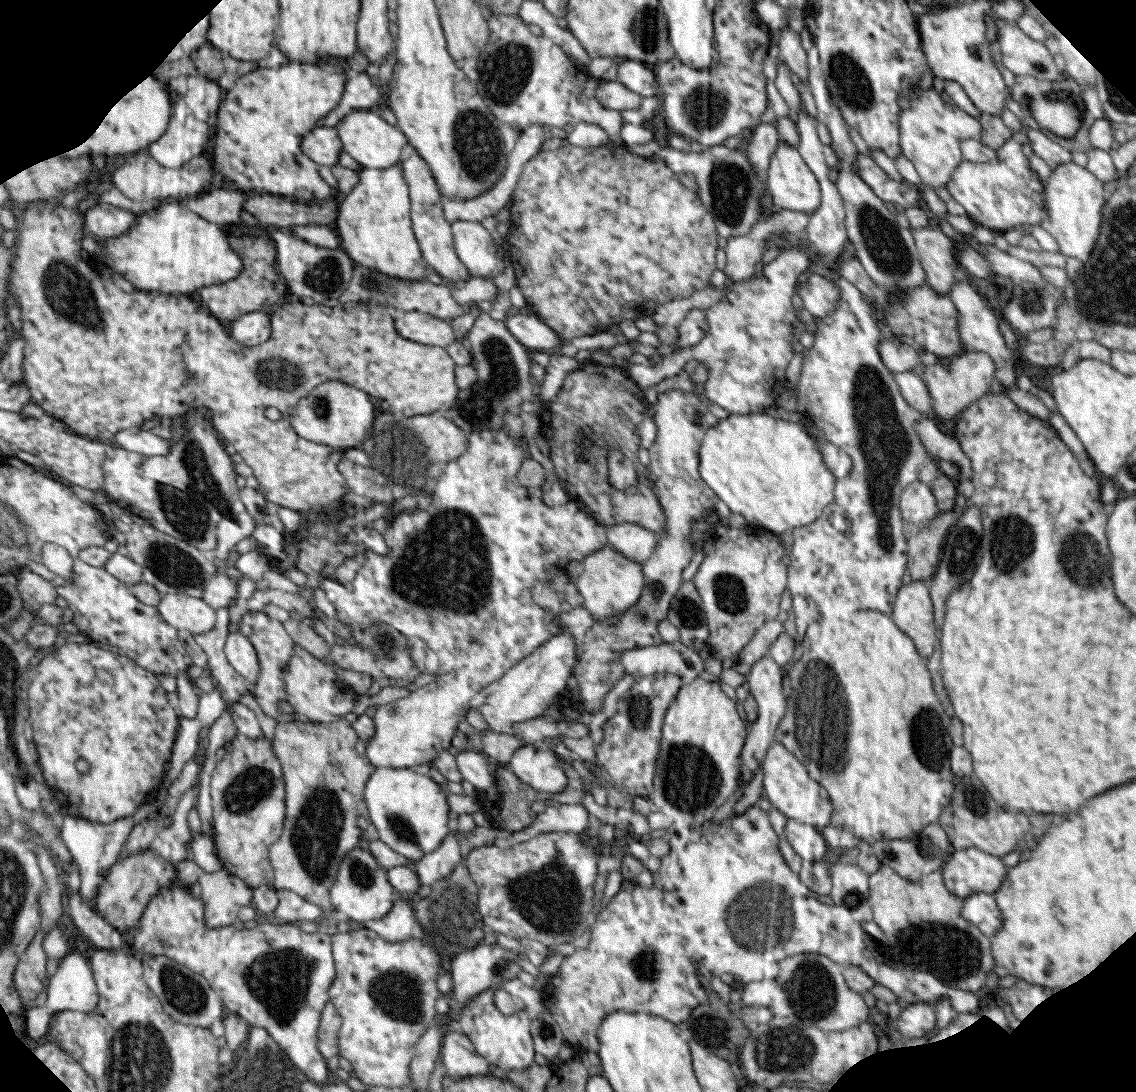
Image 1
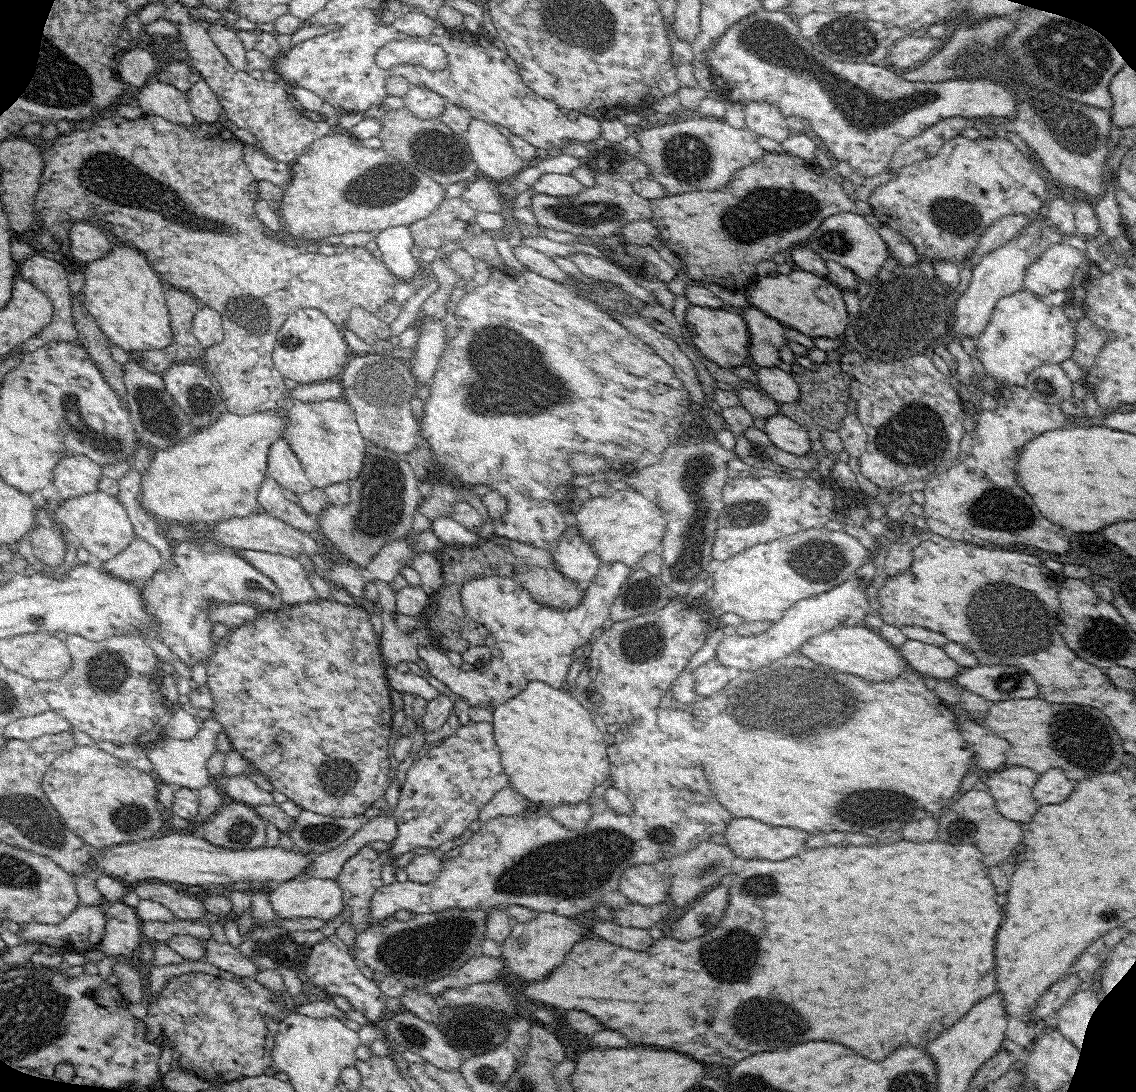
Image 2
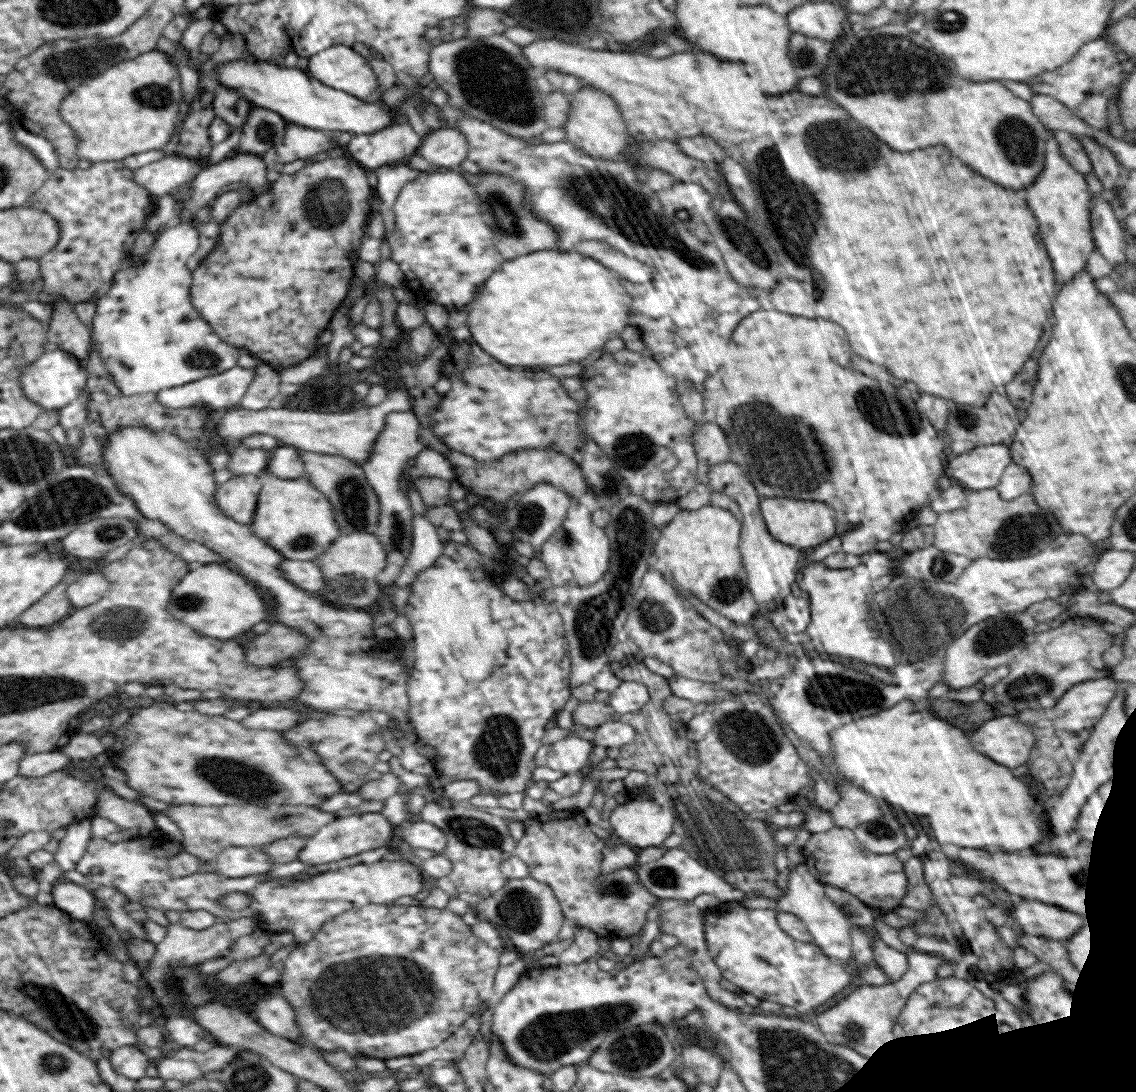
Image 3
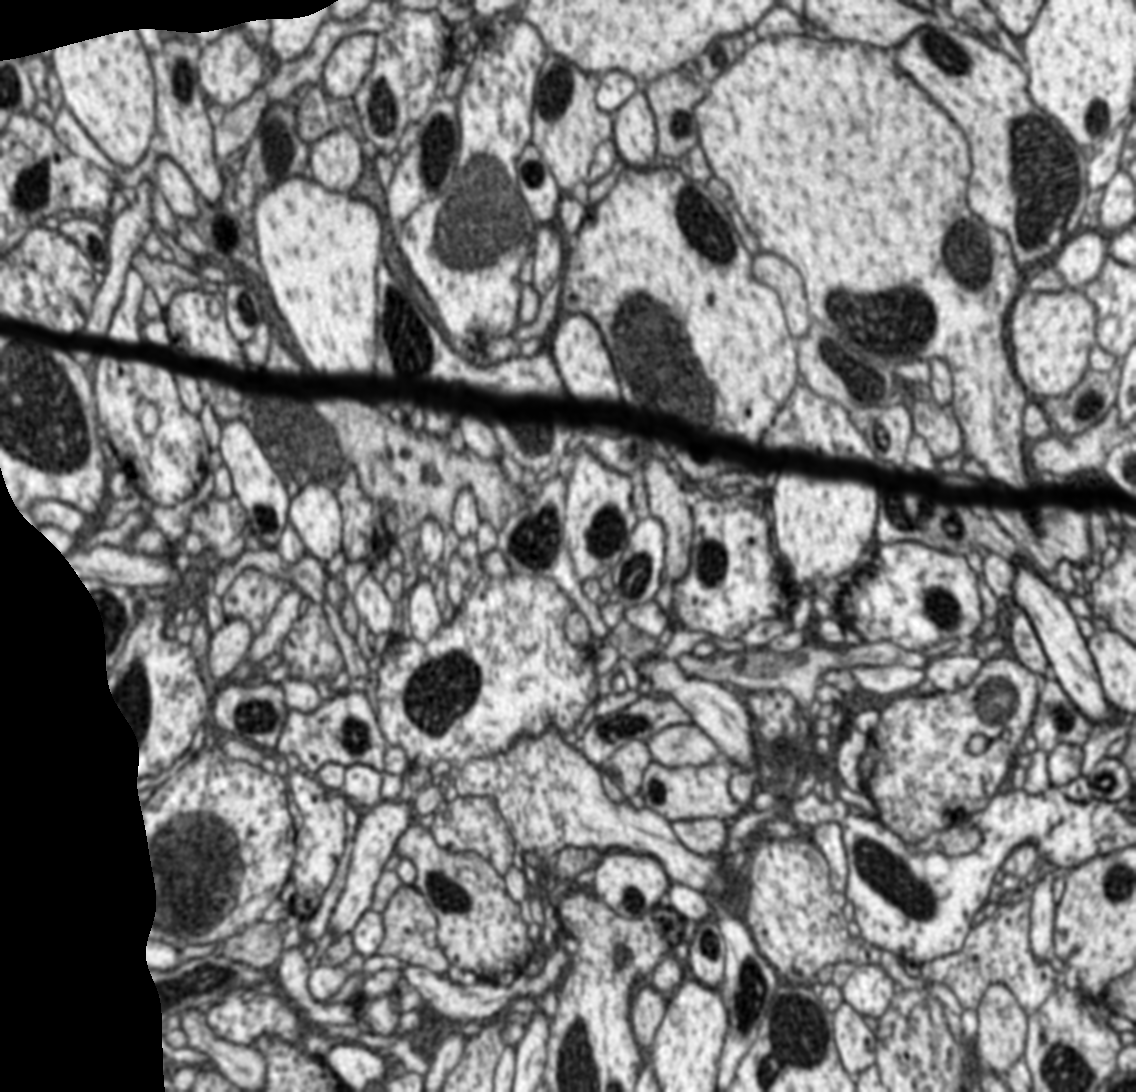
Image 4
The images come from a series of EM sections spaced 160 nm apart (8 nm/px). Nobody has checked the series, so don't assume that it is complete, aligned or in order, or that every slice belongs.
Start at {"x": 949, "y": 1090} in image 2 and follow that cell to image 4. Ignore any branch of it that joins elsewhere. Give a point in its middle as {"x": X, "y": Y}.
{"x": 850, "y": 10}

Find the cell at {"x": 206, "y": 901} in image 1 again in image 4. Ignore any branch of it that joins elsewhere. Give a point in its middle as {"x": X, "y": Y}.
{"x": 229, "y": 647}

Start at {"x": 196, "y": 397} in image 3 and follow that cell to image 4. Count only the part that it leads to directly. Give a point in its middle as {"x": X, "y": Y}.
{"x": 826, "y": 836}

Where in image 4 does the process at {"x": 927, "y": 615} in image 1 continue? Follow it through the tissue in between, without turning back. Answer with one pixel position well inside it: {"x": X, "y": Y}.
{"x": 786, "y": 281}

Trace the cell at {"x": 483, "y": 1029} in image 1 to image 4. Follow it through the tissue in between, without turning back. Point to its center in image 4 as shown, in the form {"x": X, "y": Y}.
{"x": 198, "y": 325}

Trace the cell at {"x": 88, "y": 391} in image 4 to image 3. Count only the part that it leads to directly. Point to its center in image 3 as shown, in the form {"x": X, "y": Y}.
{"x": 802, "y": 1091}

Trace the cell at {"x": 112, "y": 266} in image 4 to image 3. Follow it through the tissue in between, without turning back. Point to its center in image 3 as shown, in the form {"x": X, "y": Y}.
{"x": 864, "y": 1022}

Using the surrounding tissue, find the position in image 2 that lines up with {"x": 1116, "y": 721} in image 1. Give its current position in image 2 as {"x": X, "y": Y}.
{"x": 931, "y": 994}

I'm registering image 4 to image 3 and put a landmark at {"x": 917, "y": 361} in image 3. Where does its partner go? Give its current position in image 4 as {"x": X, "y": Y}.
{"x": 759, "y": 186}

